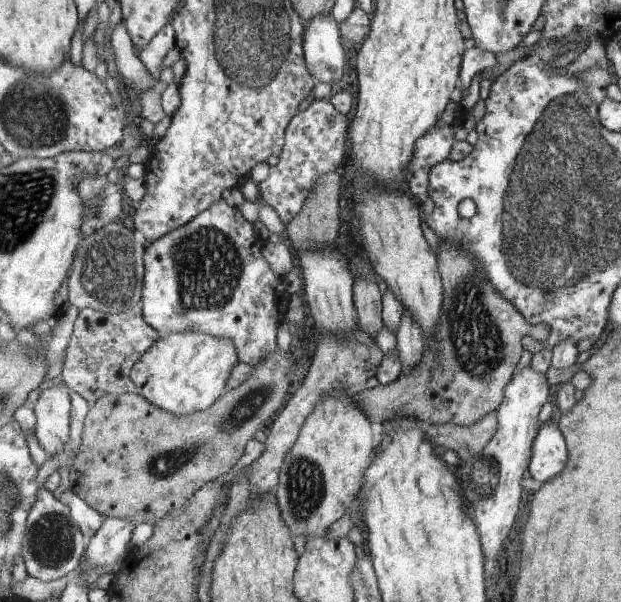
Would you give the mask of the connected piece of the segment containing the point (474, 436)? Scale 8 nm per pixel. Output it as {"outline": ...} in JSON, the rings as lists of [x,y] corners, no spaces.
{"outline":[[[497,411],[483,417],[475,427],[461,427],[458,425],[426,425],[424,437],[433,444],[456,451],[461,462],[477,457],[485,446],[495,437],[499,429]]]}

